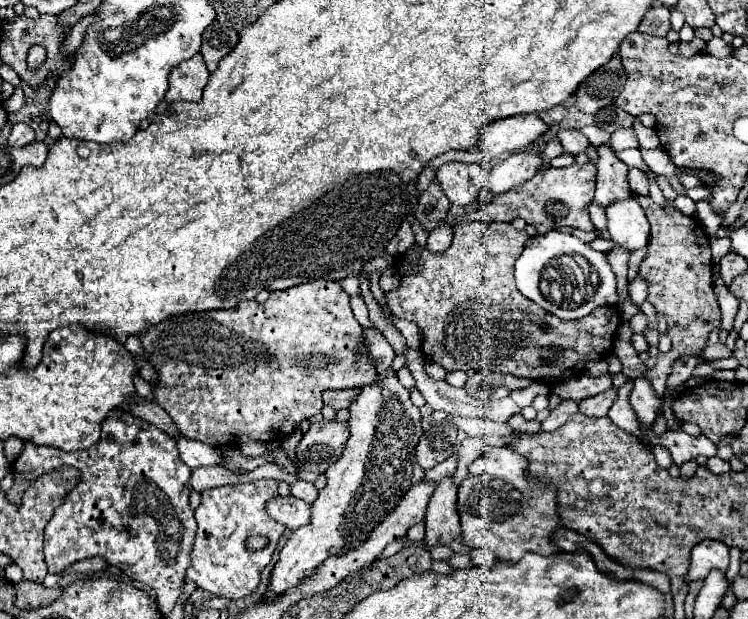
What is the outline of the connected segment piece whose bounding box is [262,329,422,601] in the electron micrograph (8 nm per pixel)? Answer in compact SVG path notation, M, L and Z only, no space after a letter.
M364 329L364 345L370 351L370 357L380 365L380 385L372 387L362 387L360 395L352 403L350 411L352 417L348 421L350 425L350 439L348 445L344 447L344 453L336 465L332 465L326 471L328 483L312 503L312 521L306 527L300 527L292 531L288 541L284 543L280 551L280 559L272 569L270 575L270 585L266 595L262 597L264 601L274 601L276 597L284 595L288 589L294 589L302 583L302 579L312 577L314 571L334 555L344 555L352 549L358 549L372 529L386 519L386 515L400 503L404 493L412 487L412 465L416 463L416 441L422 435L420 427L420 409L412 405L410 401L410 389L402 387L400 381L396 379L396 373L392 371L392 359L394 359L394 349L386 341L386 337L378 329Z

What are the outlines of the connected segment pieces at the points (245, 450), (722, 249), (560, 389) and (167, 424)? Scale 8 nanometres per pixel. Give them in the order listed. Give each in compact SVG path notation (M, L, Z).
M248 441L240 446L243 455L246 457L258 457L266 453L266 444L258 441Z
M722 237L718 241L710 241L710 249L712 249L714 263L718 263L730 251L730 237Z
M576 375L576 377L568 377L564 381L560 381L558 385L552 387L552 393L558 395L560 399L572 399L576 403L580 403L586 397L594 397L604 389L610 389L612 381L610 375L598 375L598 377L590 377L590 375Z
M140 399L140 405L136 405L136 409L130 409L130 413L140 415L148 423L152 423L158 429L162 429L164 433L168 433L170 437L180 437L180 431L176 429L174 421L168 417L168 413L164 413L164 409L158 407L158 403L150 403L146 399Z

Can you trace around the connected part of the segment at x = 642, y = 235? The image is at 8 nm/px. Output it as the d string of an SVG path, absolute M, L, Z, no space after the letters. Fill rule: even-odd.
M634 197L610 203L606 207L606 217L606 229L612 235L614 243L630 251L648 245L648 219Z

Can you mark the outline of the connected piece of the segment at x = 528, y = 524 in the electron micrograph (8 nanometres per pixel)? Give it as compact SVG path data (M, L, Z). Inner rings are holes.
M508 447L492 449L468 467L468 475L458 487L458 515L462 523L462 543L470 549L490 549L498 561L516 563L526 551L552 555L562 549L552 541L560 523L556 485L528 475L528 459Z

